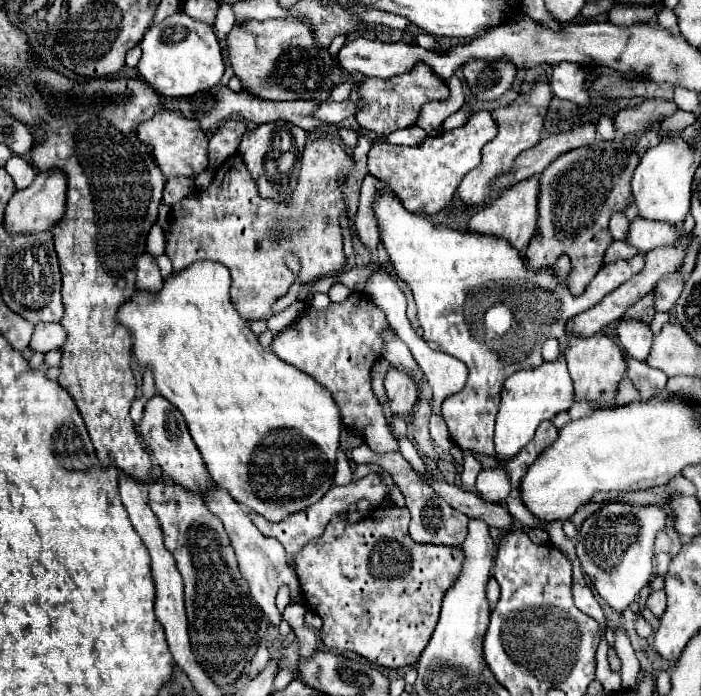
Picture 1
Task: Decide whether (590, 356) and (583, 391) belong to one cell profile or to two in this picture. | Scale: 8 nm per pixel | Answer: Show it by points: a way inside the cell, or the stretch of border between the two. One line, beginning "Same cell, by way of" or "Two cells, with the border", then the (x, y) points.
Same cell, by way of (588, 374)

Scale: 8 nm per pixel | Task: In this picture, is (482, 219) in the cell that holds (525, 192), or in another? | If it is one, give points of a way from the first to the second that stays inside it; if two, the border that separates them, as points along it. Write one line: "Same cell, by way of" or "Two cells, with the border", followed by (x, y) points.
Same cell, by way of (503, 203)

